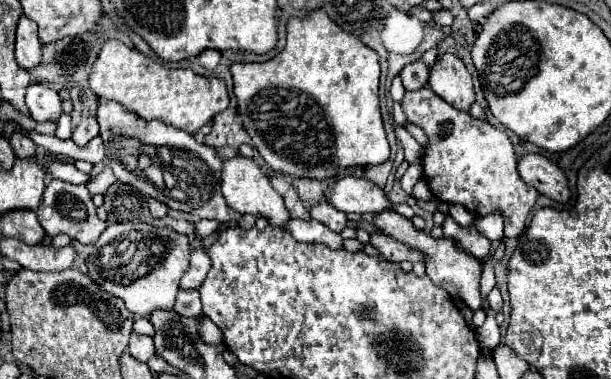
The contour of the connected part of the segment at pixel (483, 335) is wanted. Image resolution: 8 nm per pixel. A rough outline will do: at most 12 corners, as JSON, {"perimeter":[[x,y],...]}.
{"perimeter":[[495,311],[477,329],[477,341],[483,349],[499,345],[499,325]]}

